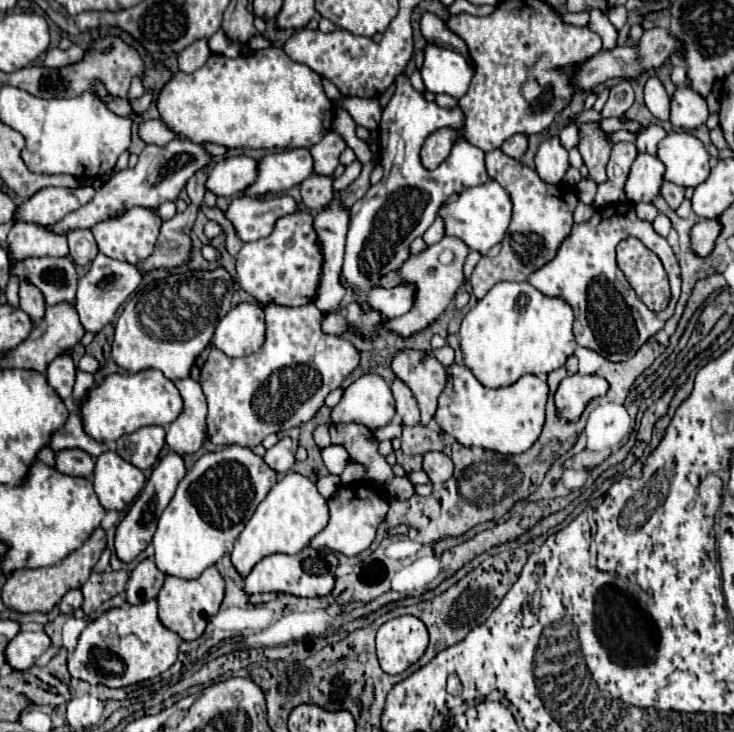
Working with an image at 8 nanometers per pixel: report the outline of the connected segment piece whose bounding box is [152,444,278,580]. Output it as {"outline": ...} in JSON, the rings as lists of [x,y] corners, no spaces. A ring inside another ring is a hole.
{"outline":[[[234,444],[234,446],[228,446],[218,452],[206,452],[194,464],[194,468],[180,480],[172,502],[166,506],[166,510],[162,512],[162,516],[158,520],[158,530],[152,540],[152,544],[156,548],[154,558],[156,558],[158,570],[168,576],[178,576],[178,578],[190,580],[190,578],[198,578],[208,566],[216,564],[224,554],[230,554],[234,540],[238,538],[244,524],[254,514],[256,506],[264,500],[264,496],[268,494],[272,484],[276,484],[276,480],[278,480],[276,472],[270,470],[260,456],[252,454],[250,448]]]}

